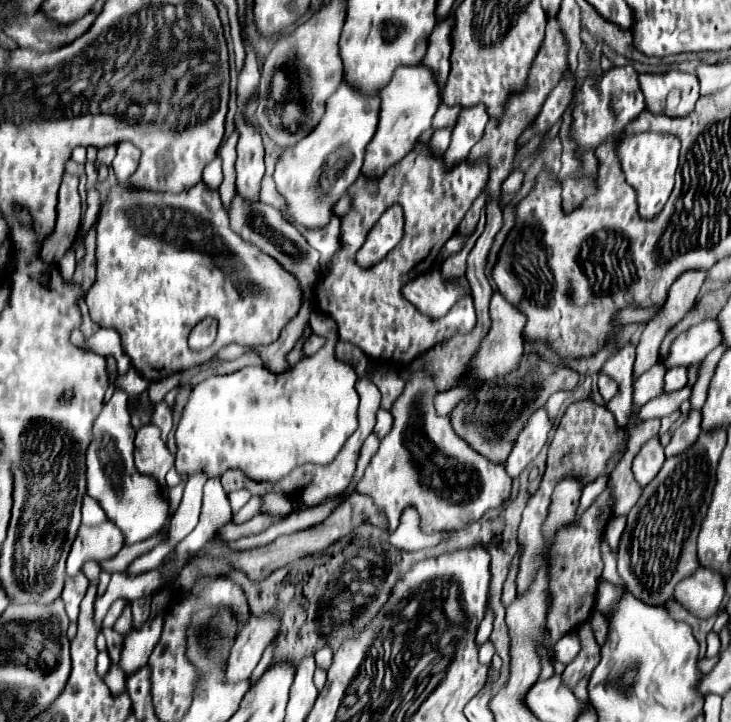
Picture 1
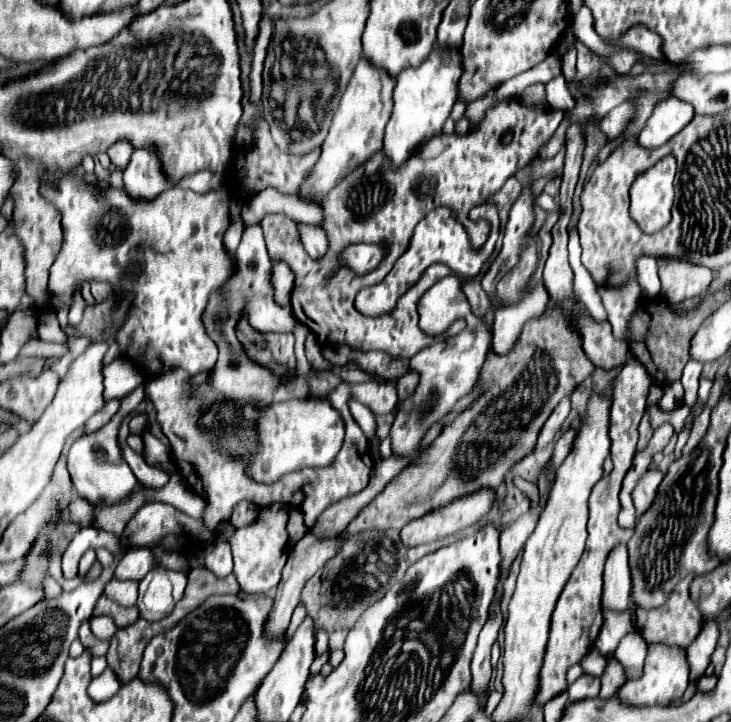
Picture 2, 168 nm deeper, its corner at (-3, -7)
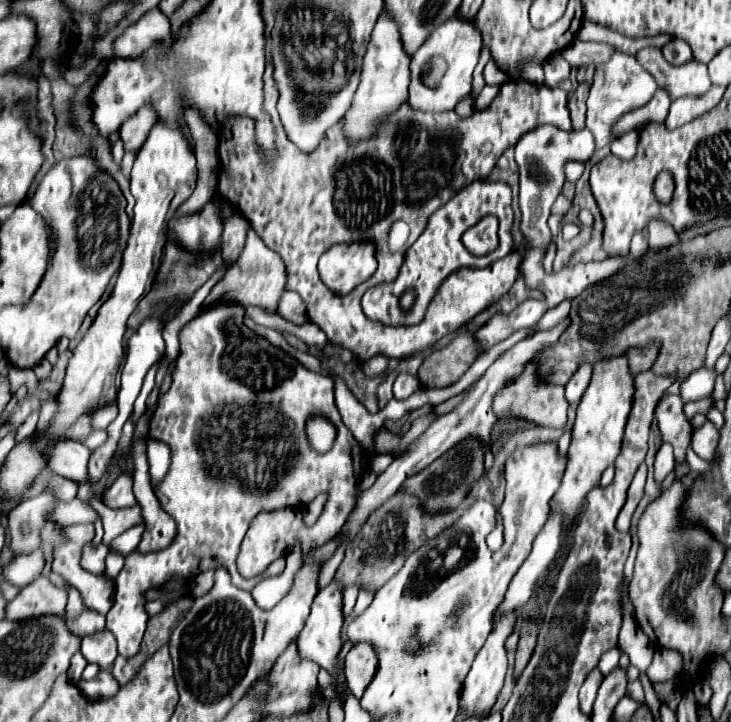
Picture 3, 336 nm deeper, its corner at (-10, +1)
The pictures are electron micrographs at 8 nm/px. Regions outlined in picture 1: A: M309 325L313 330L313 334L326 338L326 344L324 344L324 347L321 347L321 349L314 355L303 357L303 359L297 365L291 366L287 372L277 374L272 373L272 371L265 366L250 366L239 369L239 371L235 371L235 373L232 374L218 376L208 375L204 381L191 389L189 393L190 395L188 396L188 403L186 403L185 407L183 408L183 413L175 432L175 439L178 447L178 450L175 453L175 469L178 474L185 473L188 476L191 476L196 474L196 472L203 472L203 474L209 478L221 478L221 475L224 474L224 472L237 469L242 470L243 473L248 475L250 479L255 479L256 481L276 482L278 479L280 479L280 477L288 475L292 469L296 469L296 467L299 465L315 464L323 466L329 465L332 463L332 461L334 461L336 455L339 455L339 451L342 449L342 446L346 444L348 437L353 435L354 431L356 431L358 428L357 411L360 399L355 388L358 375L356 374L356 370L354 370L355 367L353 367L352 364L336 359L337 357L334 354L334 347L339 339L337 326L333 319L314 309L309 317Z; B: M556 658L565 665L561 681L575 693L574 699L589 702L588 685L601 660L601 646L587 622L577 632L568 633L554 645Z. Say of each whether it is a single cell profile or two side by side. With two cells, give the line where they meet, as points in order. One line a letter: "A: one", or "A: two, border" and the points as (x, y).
A: one
B: two, border (577, 632), (580, 650), (565, 665)

